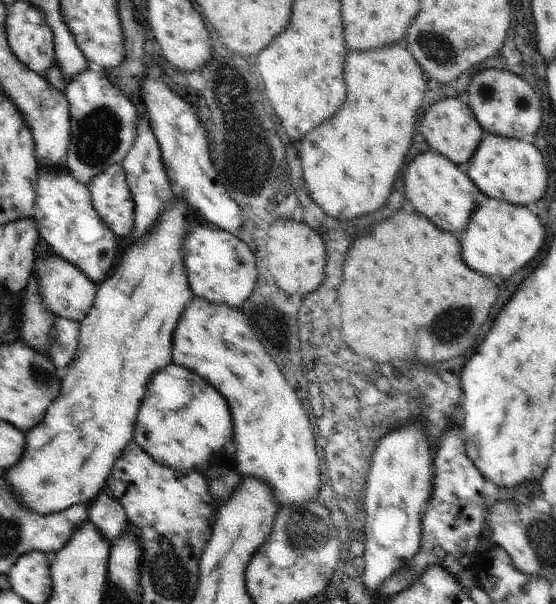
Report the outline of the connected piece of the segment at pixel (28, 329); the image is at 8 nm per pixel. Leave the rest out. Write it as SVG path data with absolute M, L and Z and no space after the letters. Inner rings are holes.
M31 271L31 277L27 283L27 295L25 295L25 307L23 307L23 325L21 333L23 339L33 351L47 353L47 343L49 343L49 329L53 325L53 315L47 313L41 305L41 293L37 285L37 277ZM37 293L37 295L35 295Z

